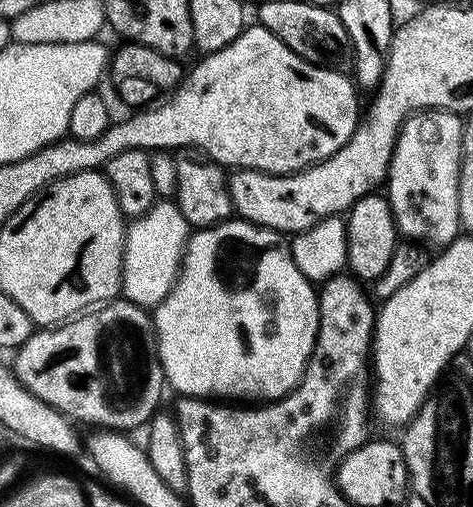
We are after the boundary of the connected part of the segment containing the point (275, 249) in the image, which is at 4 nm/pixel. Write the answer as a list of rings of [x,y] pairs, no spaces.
[[[232,217],[213,227],[196,230],[188,238],[187,246],[183,249],[183,262],[179,265],[179,275],[168,295],[154,308],[153,322],[163,377],[170,390],[172,387],[173,390],[180,391],[178,394],[183,397],[210,397],[215,401],[270,401],[285,397],[303,379],[319,332],[319,296],[316,284],[307,279],[301,269],[297,269],[288,240],[280,232],[259,227],[246,219]]]

